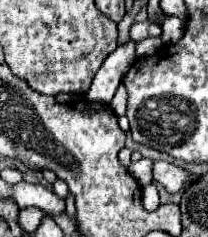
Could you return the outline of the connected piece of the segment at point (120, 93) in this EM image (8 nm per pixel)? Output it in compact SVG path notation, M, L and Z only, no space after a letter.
M123 82L119 84L119 88L117 88L117 92L110 103L110 107L114 111L114 113L119 117L125 115L127 106L127 91L125 86L123 86Z

